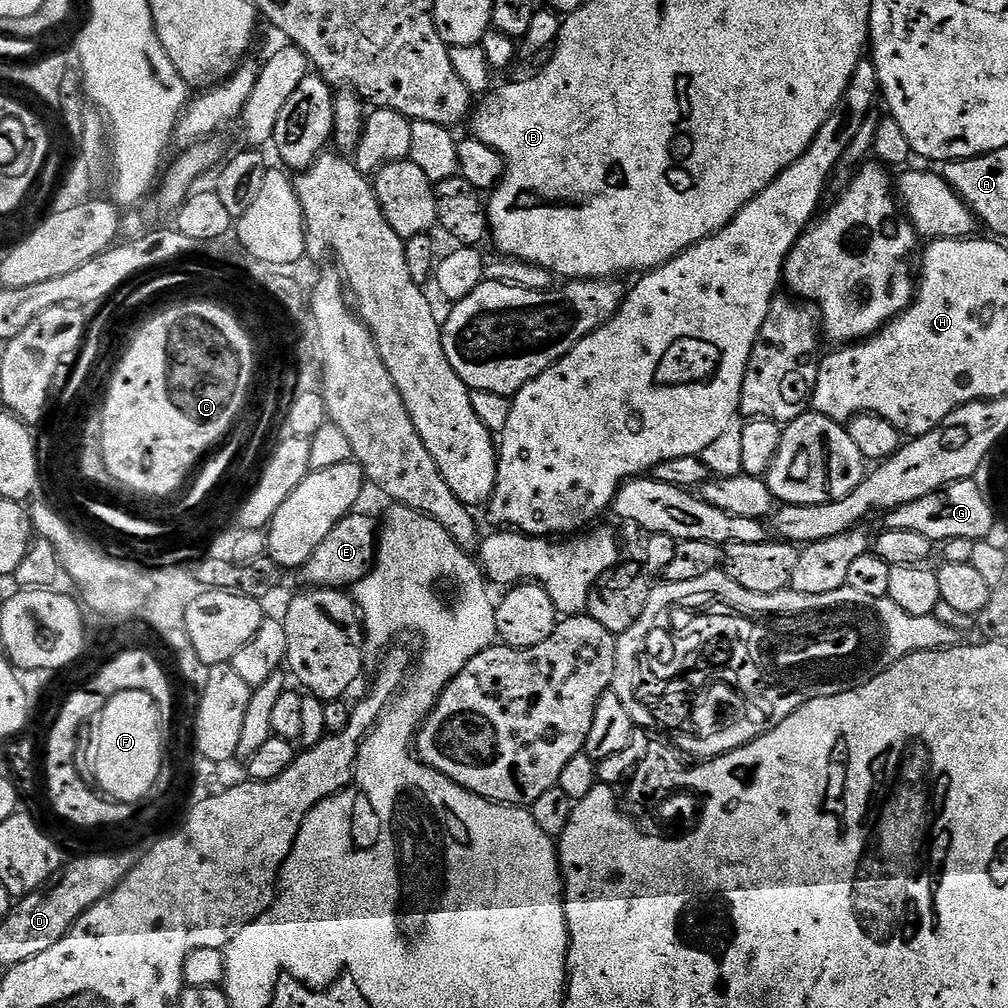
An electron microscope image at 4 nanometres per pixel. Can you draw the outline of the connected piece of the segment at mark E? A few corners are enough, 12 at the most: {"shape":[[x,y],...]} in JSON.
{"shape":[[342,517],[298,570],[313,588],[351,589],[376,559],[378,524]]}

